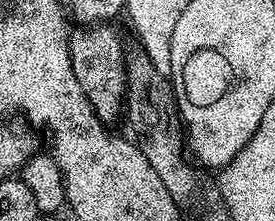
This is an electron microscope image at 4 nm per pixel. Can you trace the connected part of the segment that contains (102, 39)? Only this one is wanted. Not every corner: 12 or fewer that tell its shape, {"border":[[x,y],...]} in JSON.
{"border":[[105,23],[73,27],[72,72],[98,118],[121,116],[126,55]]}

